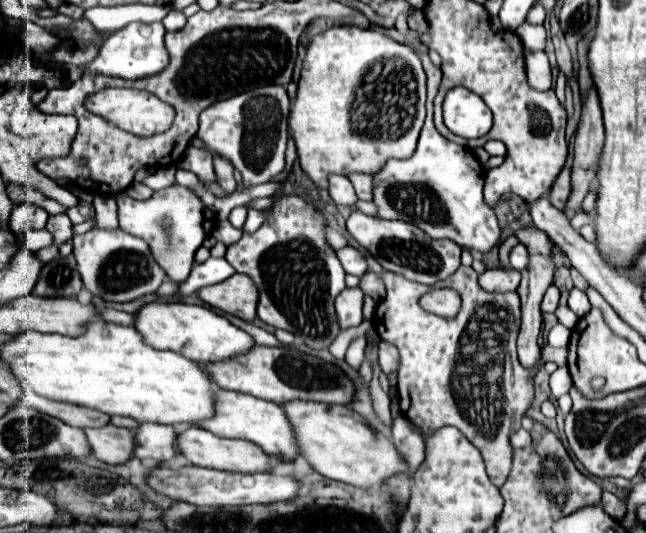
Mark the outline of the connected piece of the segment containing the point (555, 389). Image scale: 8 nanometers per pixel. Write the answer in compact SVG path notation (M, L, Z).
M562 366L554 374L550 374L550 388L556 398L560 398L562 394L568 394L570 386L572 386L572 378L570 378L570 372L566 366Z

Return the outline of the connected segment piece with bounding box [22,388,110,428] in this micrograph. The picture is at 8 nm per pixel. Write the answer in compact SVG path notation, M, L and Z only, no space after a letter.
M24 388L22 392L22 402L26 406L36 408L38 412L44 412L48 416L56 416L58 420L64 420L66 424L72 424L76 428L100 428L110 424L110 416L96 412L92 408L84 406L74 406L66 402L54 402L54 400L44 400L42 396L36 396L32 390Z

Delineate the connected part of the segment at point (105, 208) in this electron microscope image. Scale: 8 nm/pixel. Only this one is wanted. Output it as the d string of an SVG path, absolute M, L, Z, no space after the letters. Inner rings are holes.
M94 196L94 208L96 208L96 228L100 230L116 230L118 228L118 206L114 198L108 196Z

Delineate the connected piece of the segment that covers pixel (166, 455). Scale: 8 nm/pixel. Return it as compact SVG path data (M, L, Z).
M142 424L136 430L136 458L152 458L156 462L166 462L178 456L176 448L178 430L174 426L162 424Z

